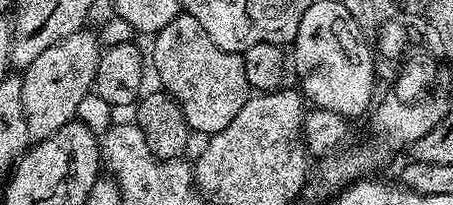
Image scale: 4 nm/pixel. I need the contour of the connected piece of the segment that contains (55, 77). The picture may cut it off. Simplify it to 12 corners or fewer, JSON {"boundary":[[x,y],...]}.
{"boundary":[[84,29],[22,72],[29,139],[76,118],[101,54]]}

